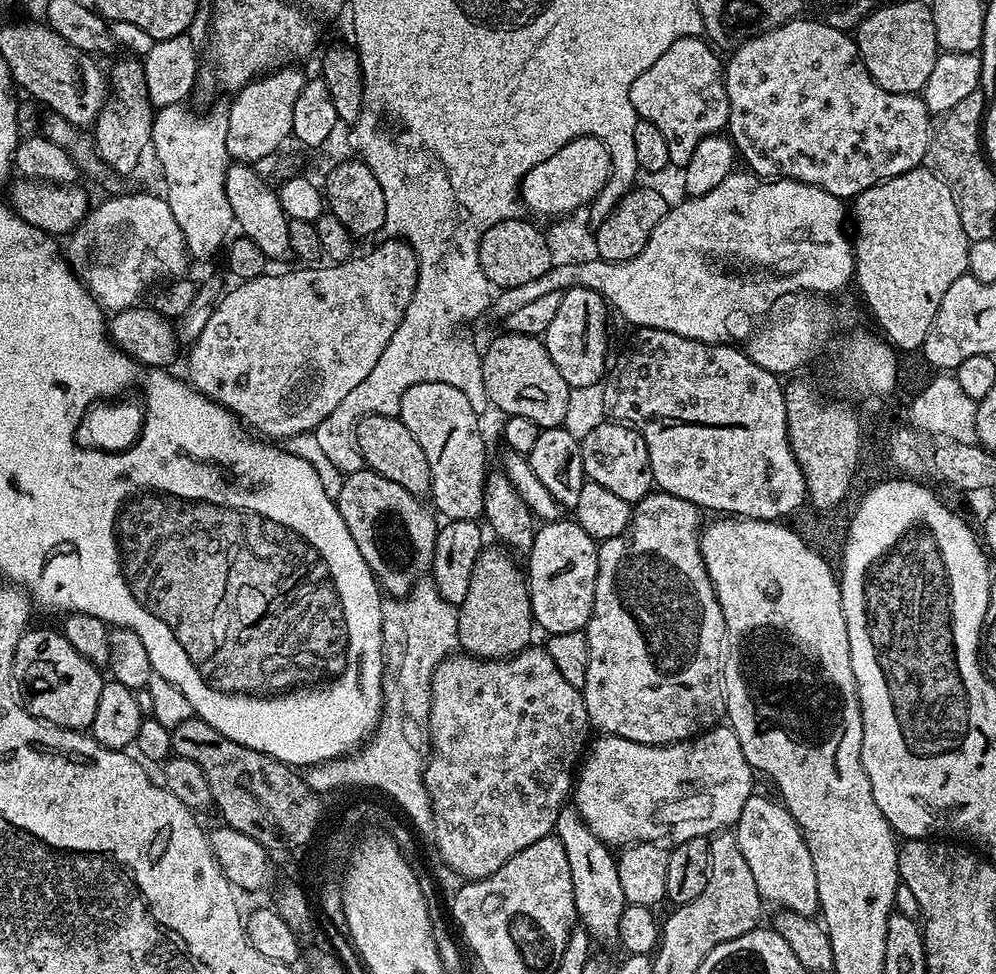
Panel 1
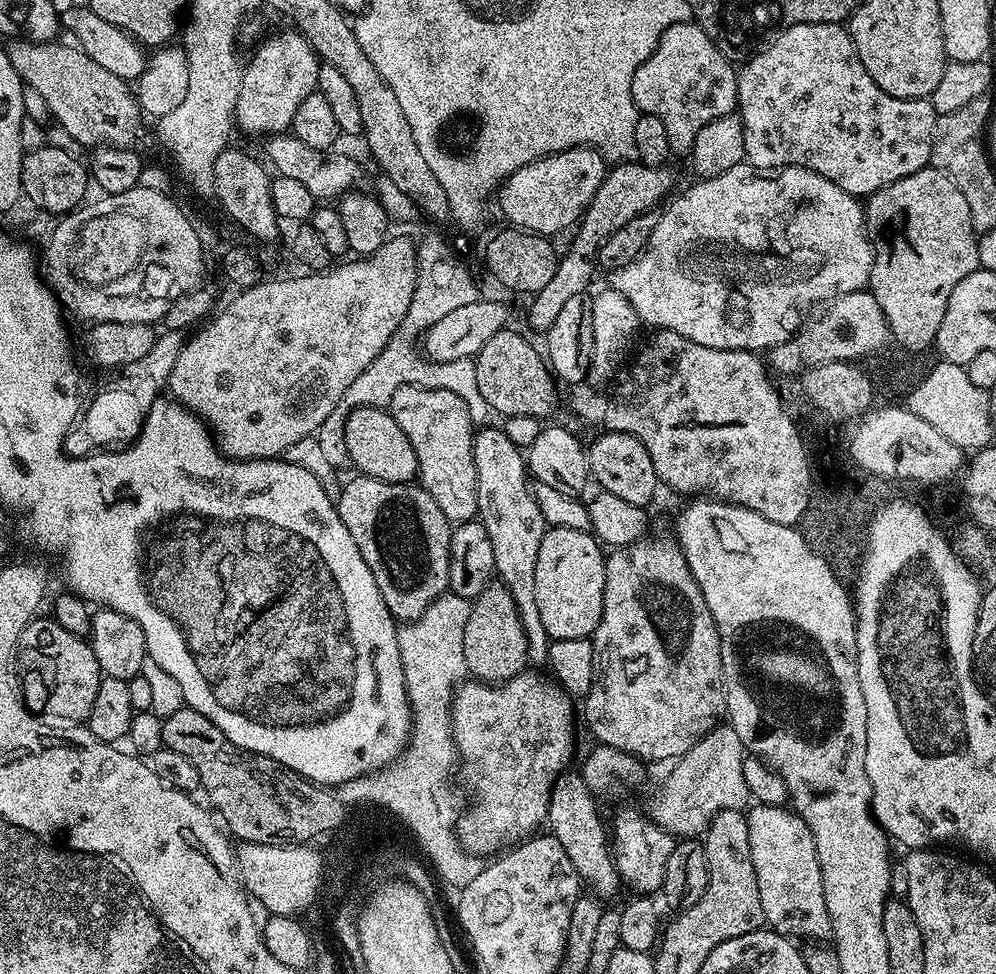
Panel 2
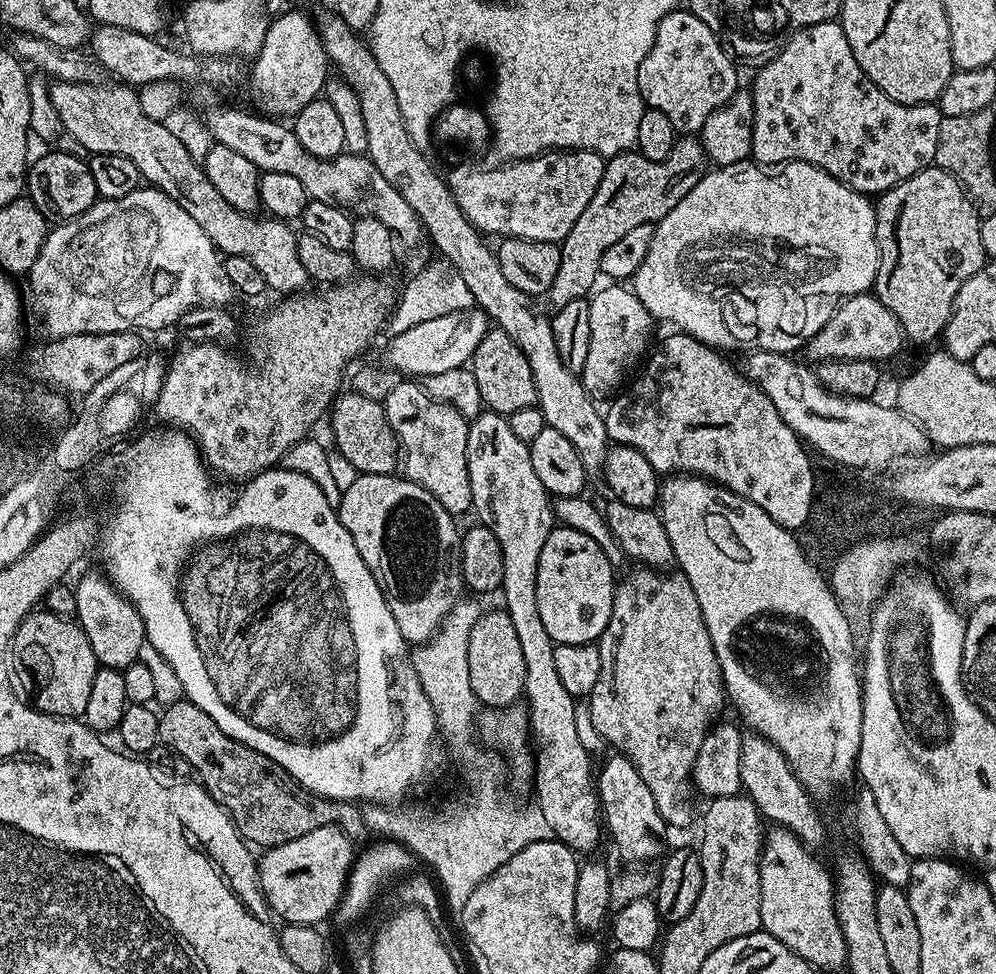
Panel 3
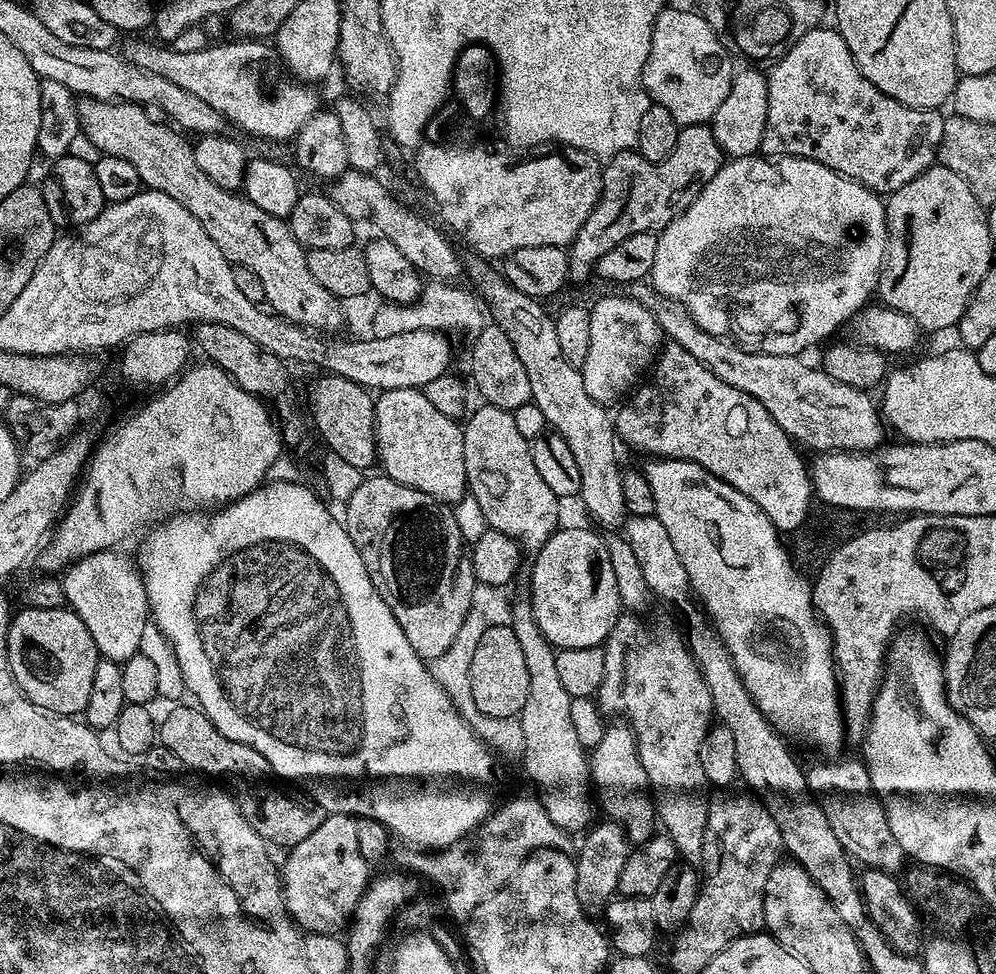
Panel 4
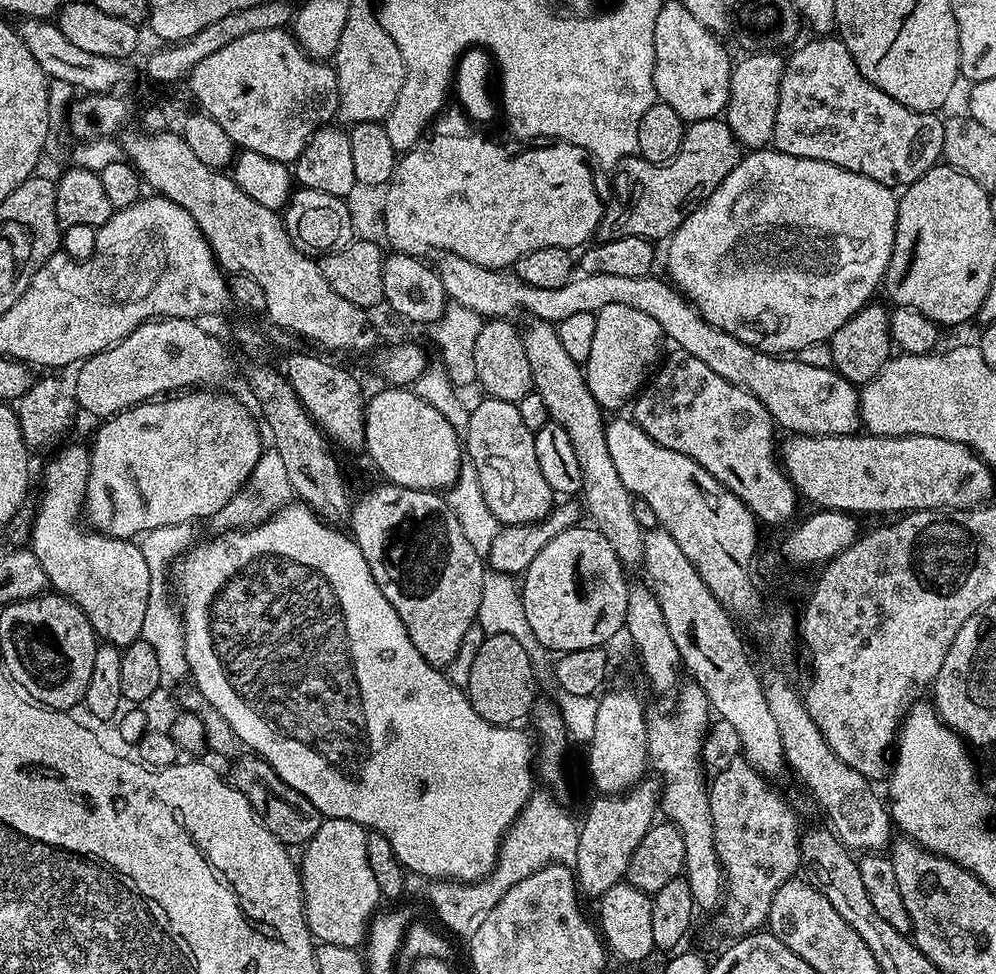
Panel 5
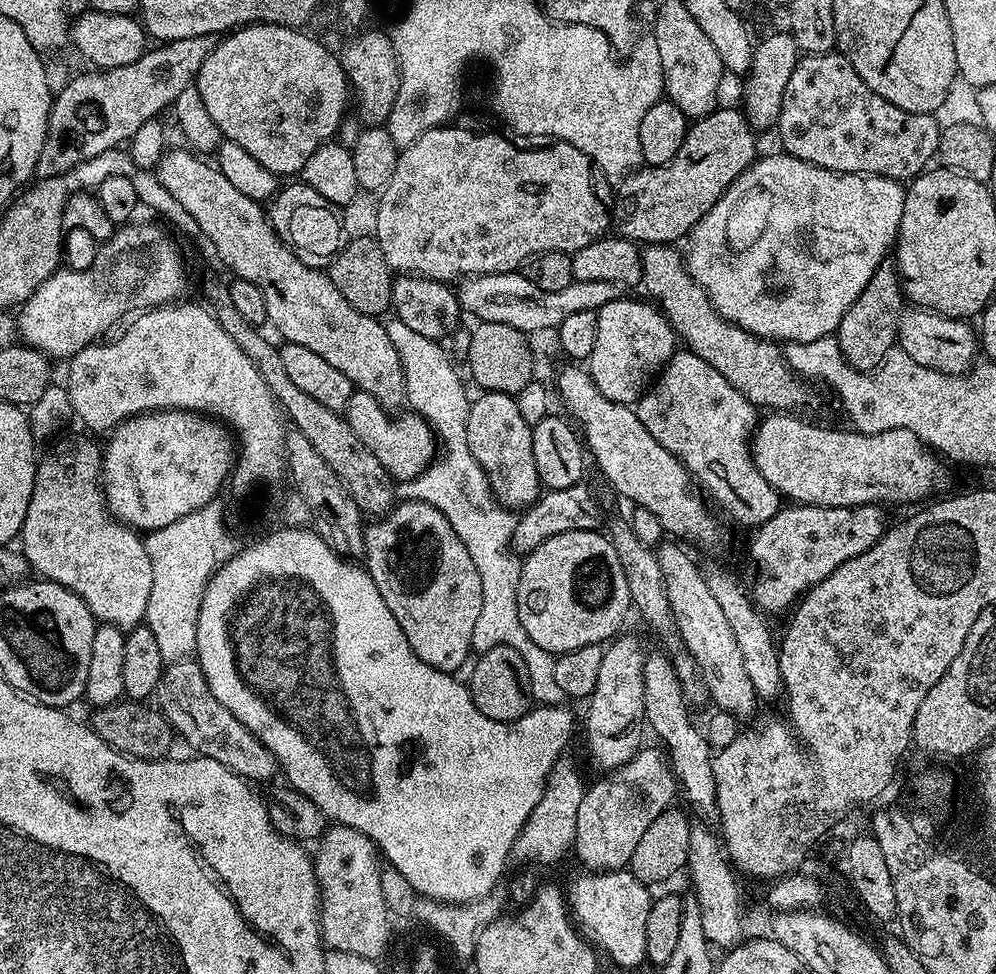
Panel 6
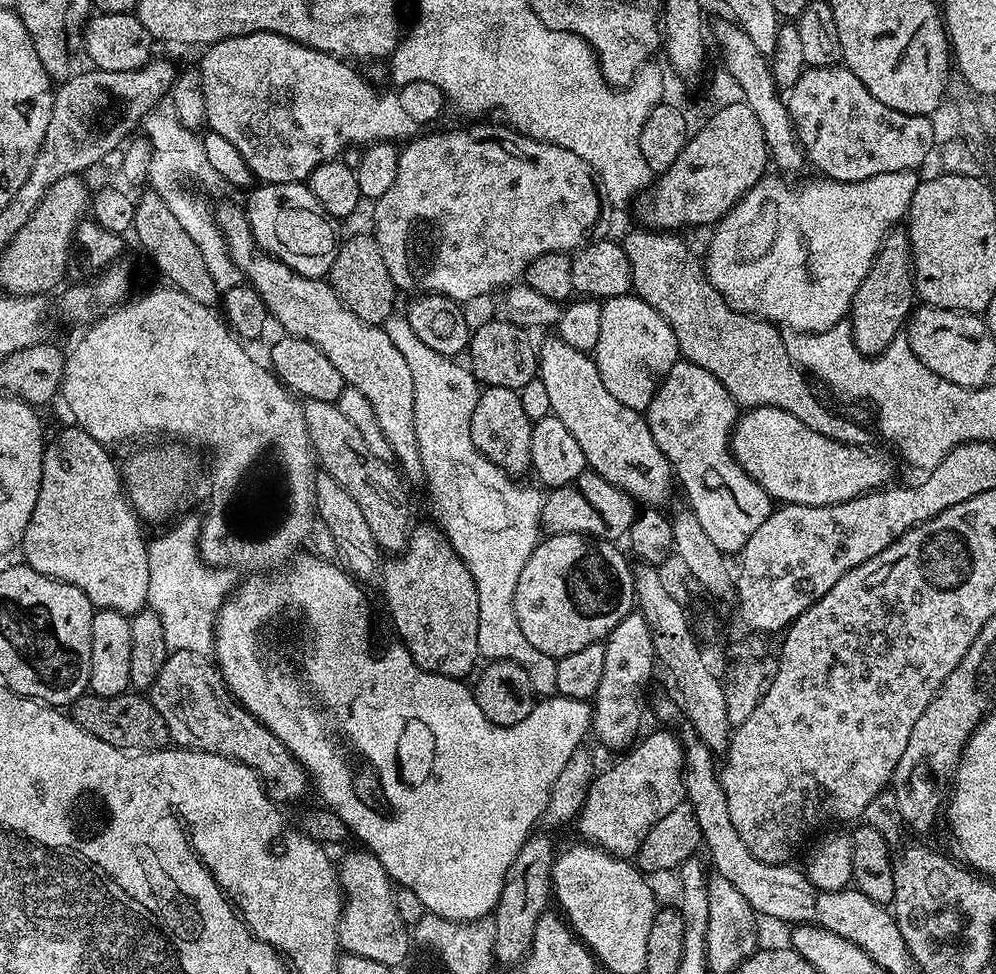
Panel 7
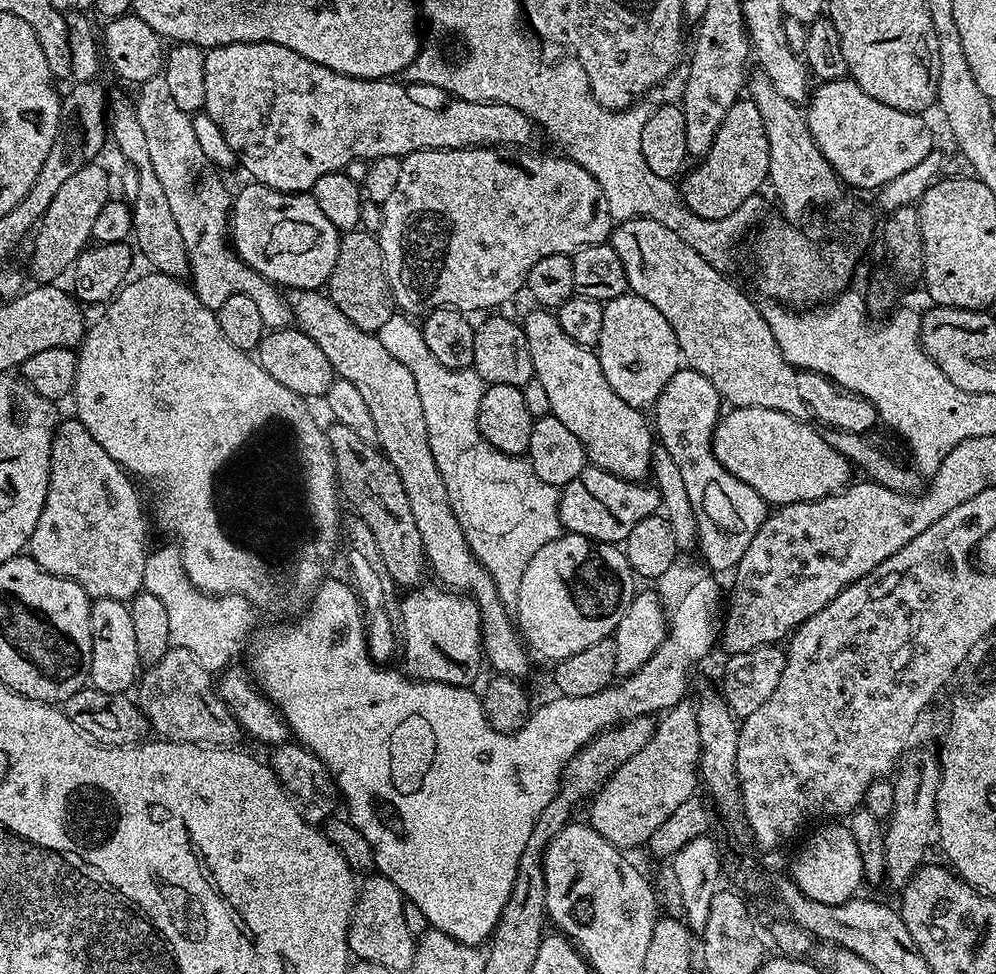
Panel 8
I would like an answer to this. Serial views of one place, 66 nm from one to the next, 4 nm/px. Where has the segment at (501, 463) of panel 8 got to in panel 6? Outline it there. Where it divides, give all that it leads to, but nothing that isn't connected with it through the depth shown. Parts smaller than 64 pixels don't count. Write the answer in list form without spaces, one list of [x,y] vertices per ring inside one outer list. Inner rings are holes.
[[[395,318],[389,320],[386,327],[392,334],[392,345],[394,350],[398,350],[398,358],[406,373],[407,395],[416,396],[416,414],[432,427],[442,445],[438,462],[415,480],[401,483],[399,495],[404,500],[421,500],[442,510],[454,534],[462,538],[462,546],[470,550],[478,578],[482,578],[482,614],[478,614],[478,626],[474,626],[472,652],[479,654],[494,646],[510,646],[518,650],[530,674],[533,701],[540,706],[563,705],[566,697],[558,682],[554,682],[556,656],[542,650],[542,646],[534,646],[534,642],[530,642],[530,634],[526,634],[522,622],[518,622],[518,582],[522,560],[512,549],[518,520],[496,499],[482,466],[478,466],[478,458],[470,454],[470,446],[466,442],[470,395],[464,389],[464,380],[452,365],[451,358],[444,353],[445,345],[441,341],[422,338],[422,334],[410,330],[406,322]]]

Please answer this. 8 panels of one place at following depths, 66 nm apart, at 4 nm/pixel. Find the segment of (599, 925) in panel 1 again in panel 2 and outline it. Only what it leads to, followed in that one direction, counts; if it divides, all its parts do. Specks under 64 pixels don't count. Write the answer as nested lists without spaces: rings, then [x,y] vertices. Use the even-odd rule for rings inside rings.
[[[565,771],[552,787],[546,824],[547,827],[552,827],[549,828],[551,836],[562,842],[562,850],[566,850],[570,862],[574,862],[574,870],[581,881],[587,887],[588,884],[592,887],[591,895],[608,902],[607,900],[622,888],[620,875],[616,872],[616,861],[612,859],[610,832],[606,824],[604,828],[604,820],[596,809],[597,797],[586,786],[583,775],[579,771],[572,771]]]

